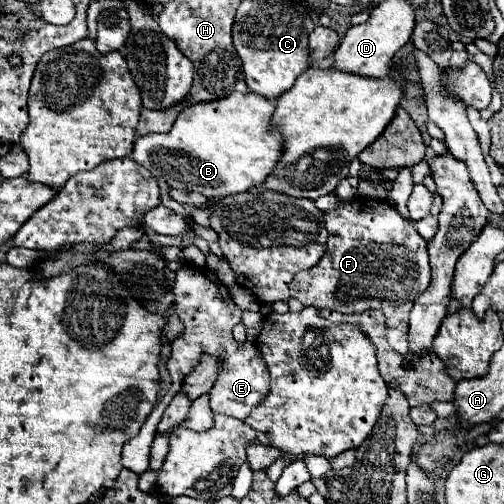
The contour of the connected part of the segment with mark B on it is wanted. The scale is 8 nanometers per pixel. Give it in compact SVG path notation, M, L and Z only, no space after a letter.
M232 92L230 96L212 102L196 102L186 110L182 110L182 114L178 114L170 132L140 136L134 142L130 158L142 164L146 170L150 170L154 178L166 180L170 188L182 188L182 190L186 188L192 192L200 192L208 198L224 198L230 194L246 192L252 186L258 186L258 182L262 182L270 174L270 170L280 158L282 150L280 134L268 132L272 114L274 114L274 104L268 98L262 98L254 92L248 94Z

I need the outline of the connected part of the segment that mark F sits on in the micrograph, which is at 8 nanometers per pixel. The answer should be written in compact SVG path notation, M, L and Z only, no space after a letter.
M354 198L352 202L342 202L338 210L326 212L326 230L328 244L326 252L316 266L310 270L302 270L290 282L290 296L298 298L304 306L328 308L342 314L356 314L366 310L382 310L388 322L388 342L390 346L406 354L408 352L408 314L414 300L428 288L430 284L430 264L428 264L428 248L426 240L416 232L416 222L404 218L392 202L376 200L376 198Z

